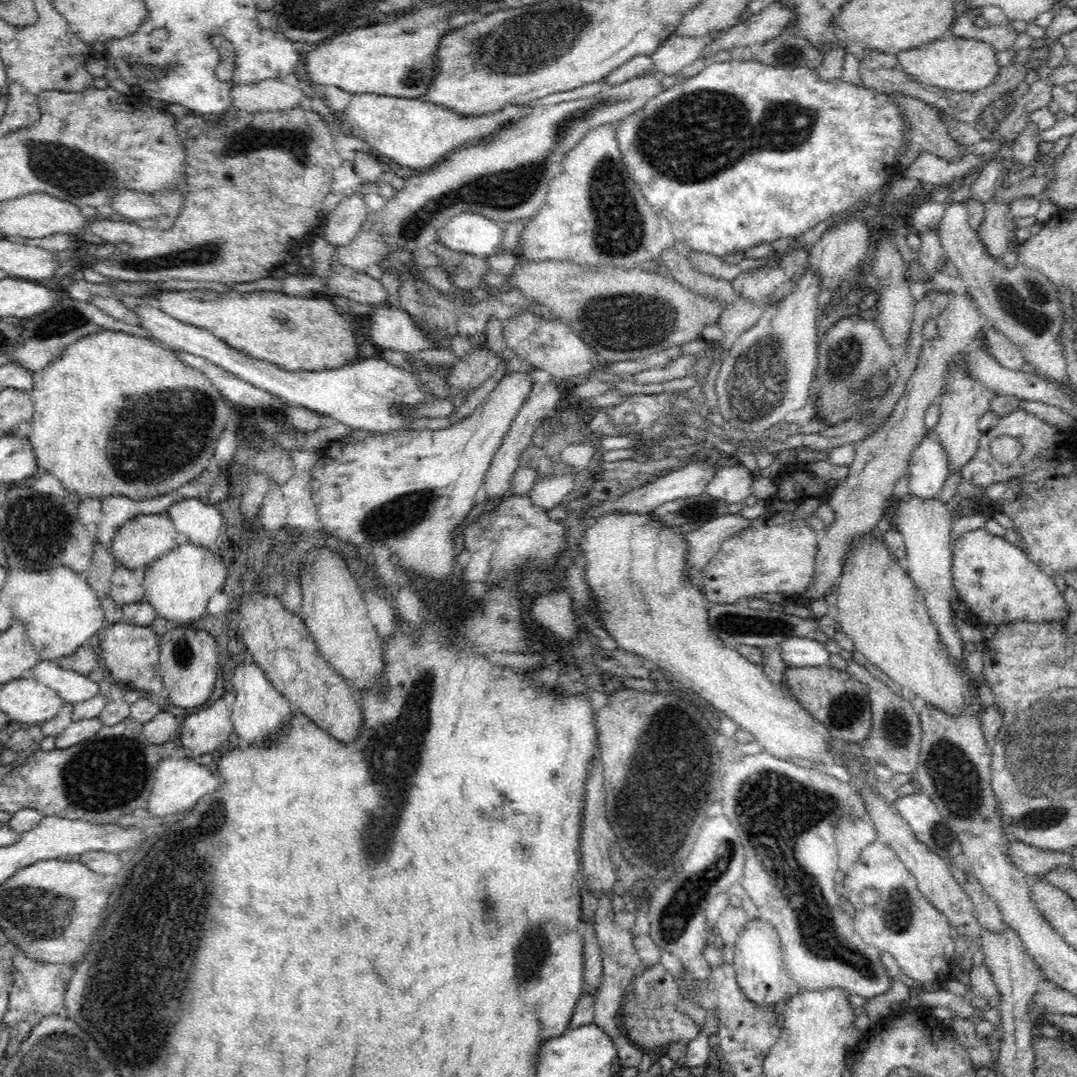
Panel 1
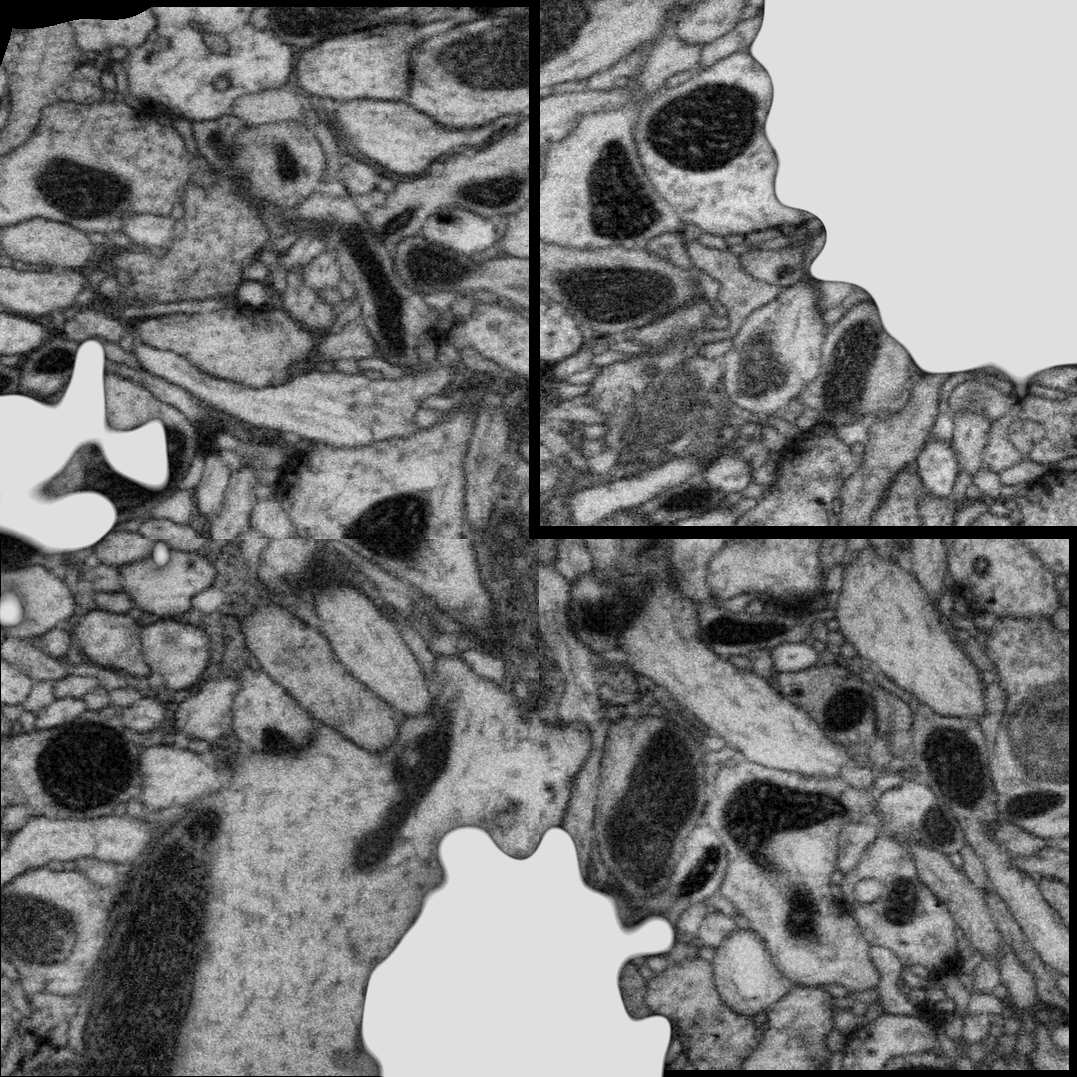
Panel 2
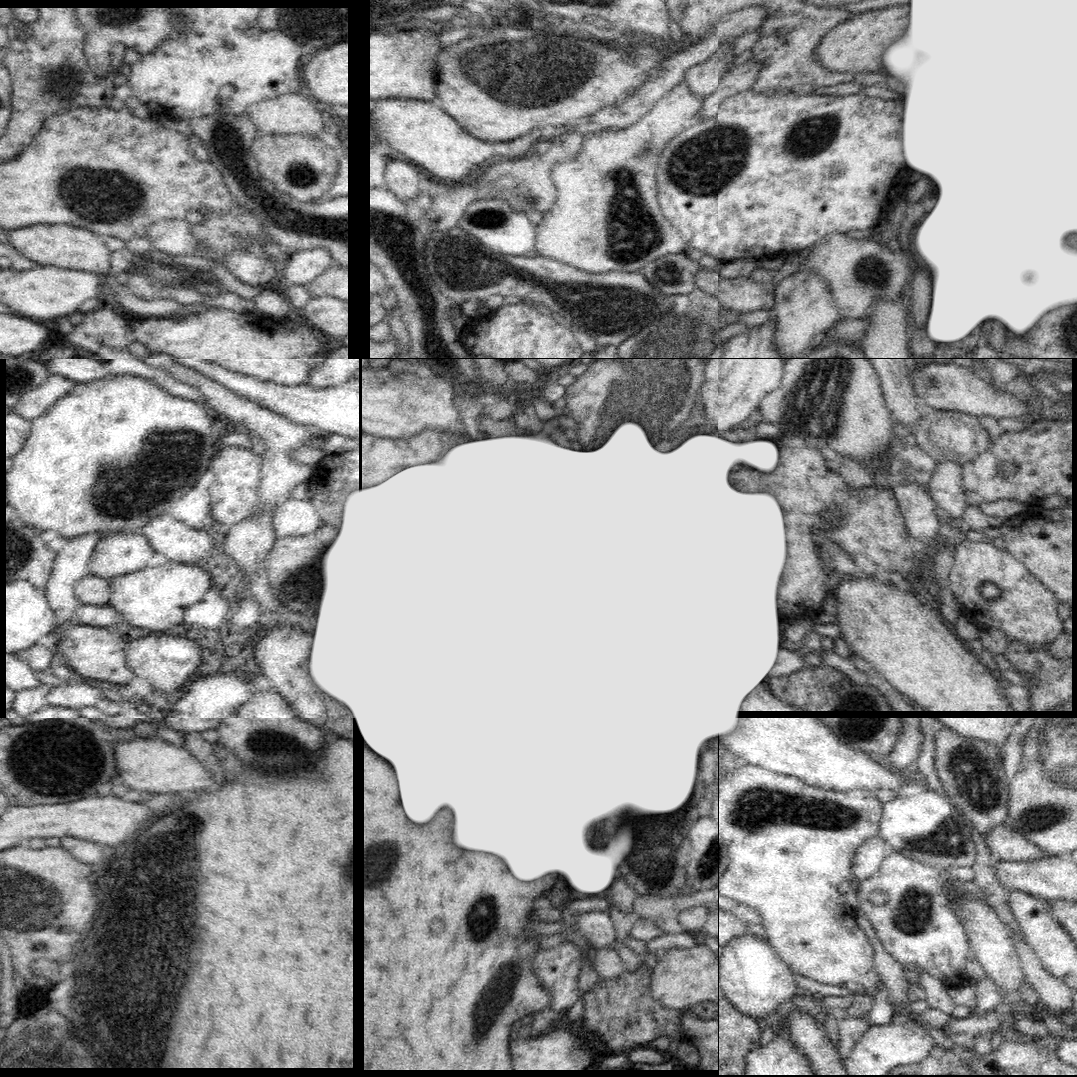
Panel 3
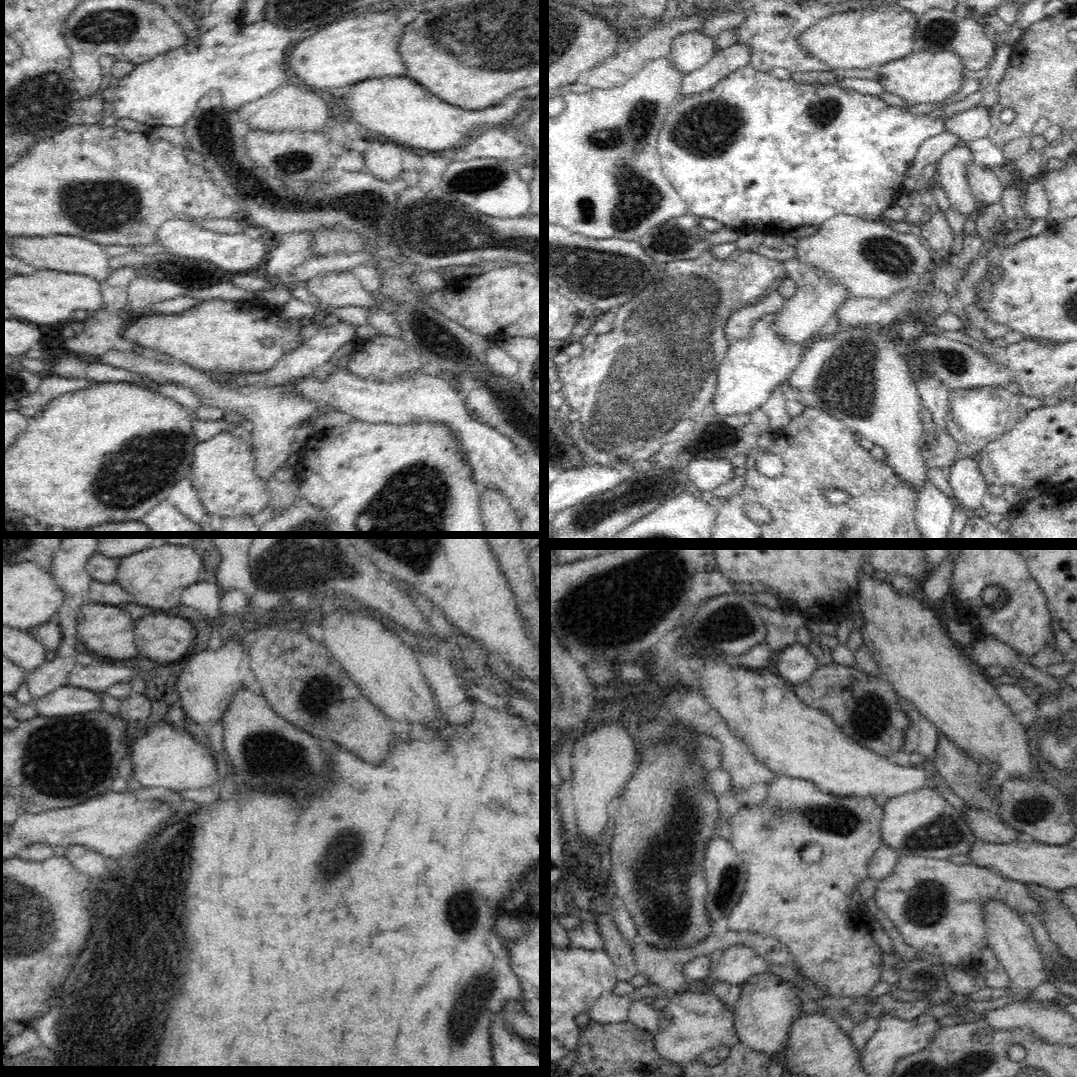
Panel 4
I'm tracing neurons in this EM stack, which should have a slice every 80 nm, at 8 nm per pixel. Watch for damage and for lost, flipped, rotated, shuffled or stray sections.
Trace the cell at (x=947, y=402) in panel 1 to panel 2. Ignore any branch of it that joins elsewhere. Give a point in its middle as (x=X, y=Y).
(x=970, y=432)

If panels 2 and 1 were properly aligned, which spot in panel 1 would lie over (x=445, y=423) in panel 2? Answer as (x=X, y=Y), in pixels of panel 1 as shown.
(x=477, y=425)

